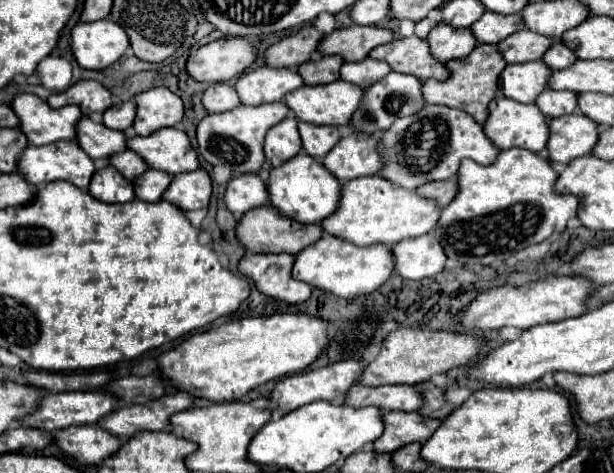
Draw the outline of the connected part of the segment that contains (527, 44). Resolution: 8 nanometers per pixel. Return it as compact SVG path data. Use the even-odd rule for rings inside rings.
M519 30L519 32L511 34L509 38L501 40L497 44L497 48L503 54L507 64L523 64L523 62L541 60L545 50L553 42L555 42L553 38L545 38L545 36L529 32L529 30Z

